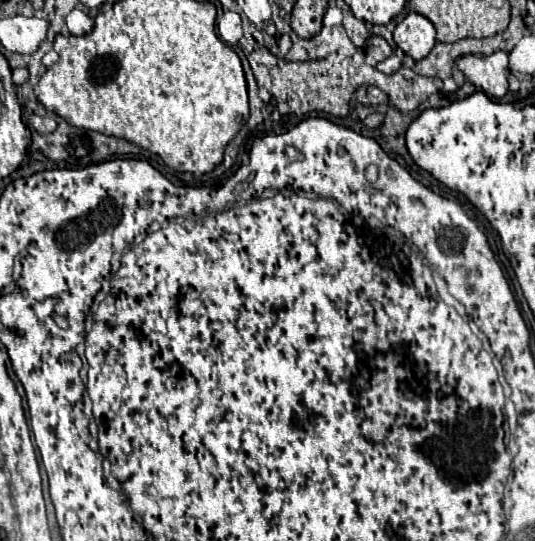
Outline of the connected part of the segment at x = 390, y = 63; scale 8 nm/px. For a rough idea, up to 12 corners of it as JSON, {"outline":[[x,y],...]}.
{"outline":[[396,54],[376,64],[384,74],[394,74],[402,66]]}

